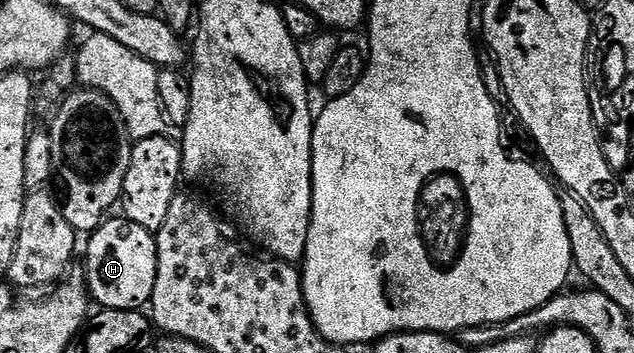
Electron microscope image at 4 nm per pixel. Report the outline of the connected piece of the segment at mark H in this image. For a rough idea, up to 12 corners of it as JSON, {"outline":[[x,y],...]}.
{"outline":[[107,219],[86,244],[102,308],[149,305],[155,233]]}

